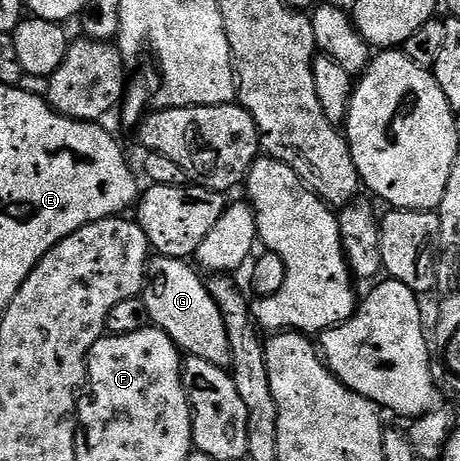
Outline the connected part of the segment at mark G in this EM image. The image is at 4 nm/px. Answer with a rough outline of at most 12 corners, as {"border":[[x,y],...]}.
{"border":[[183,258],[150,261],[149,321],[182,353],[231,364],[222,313]]}

